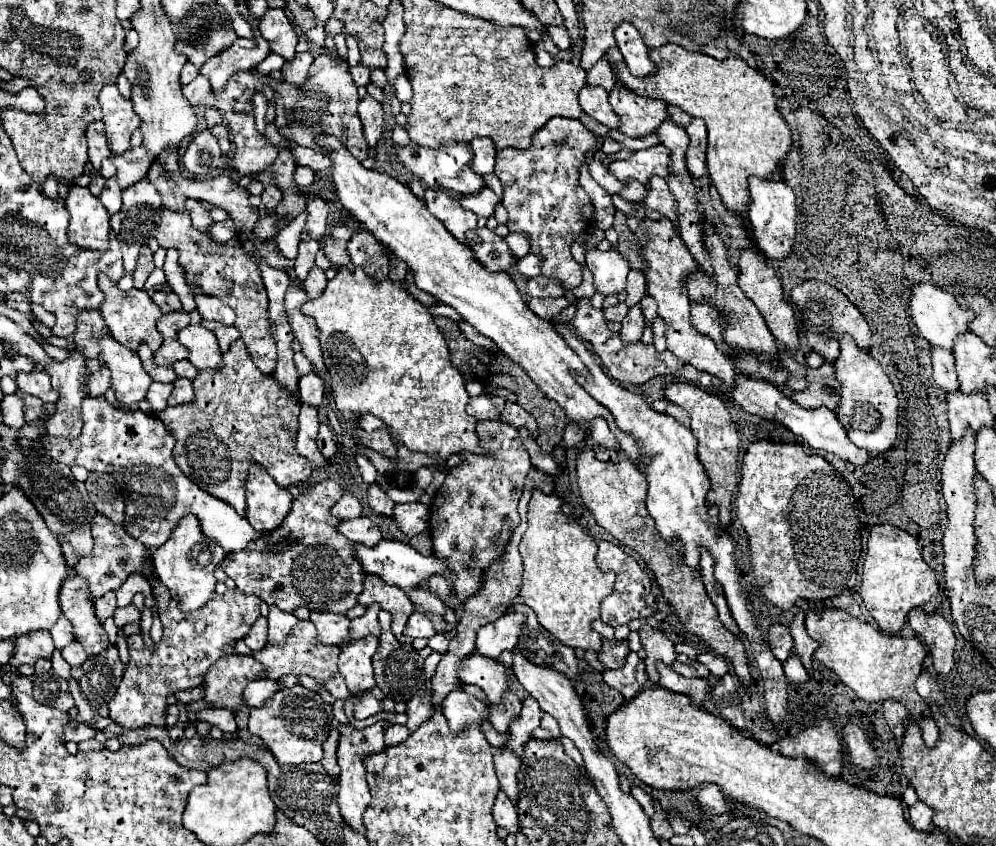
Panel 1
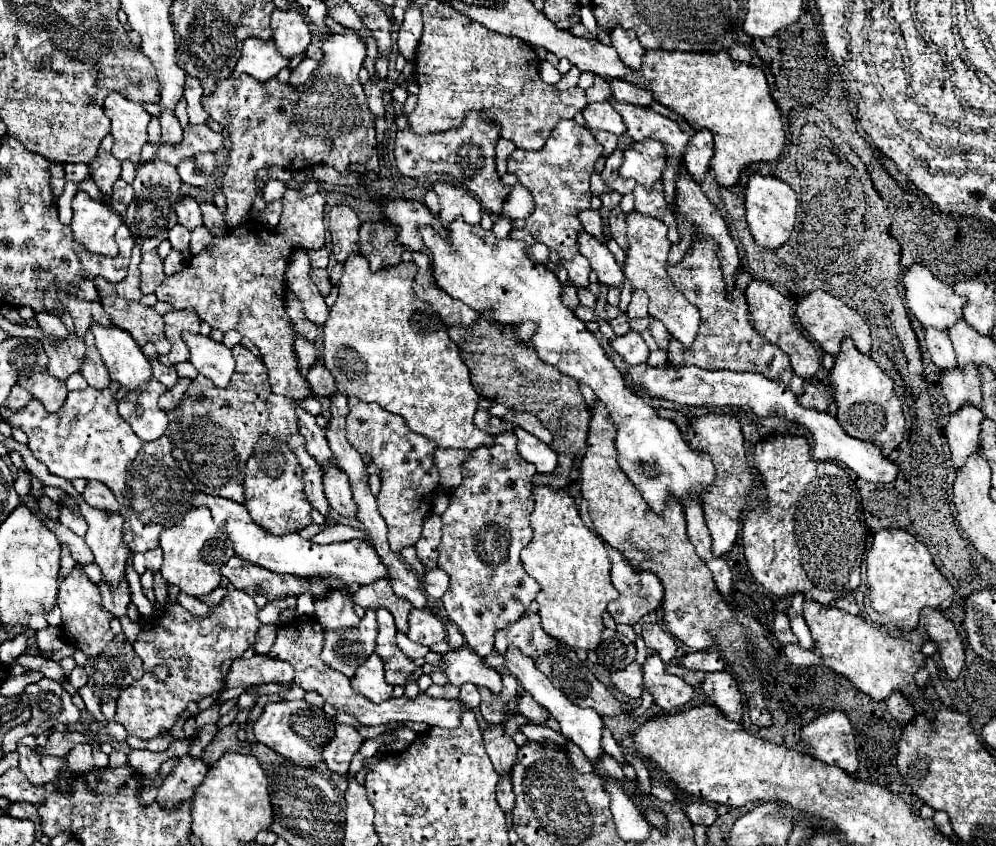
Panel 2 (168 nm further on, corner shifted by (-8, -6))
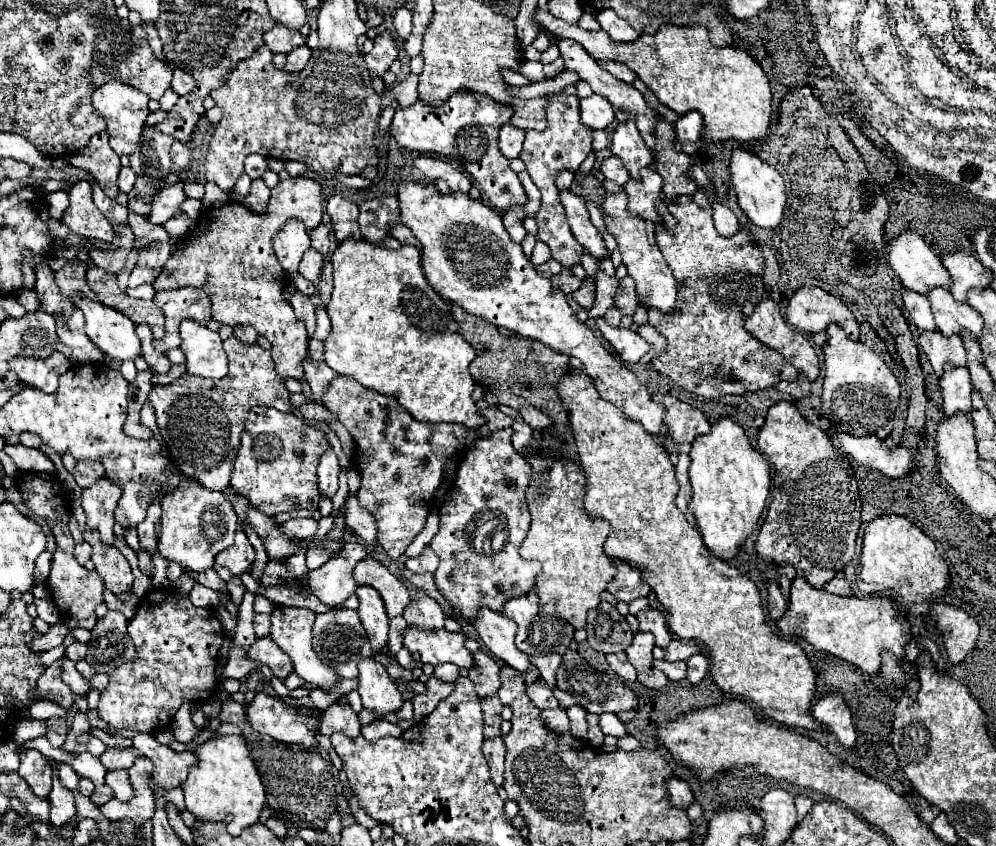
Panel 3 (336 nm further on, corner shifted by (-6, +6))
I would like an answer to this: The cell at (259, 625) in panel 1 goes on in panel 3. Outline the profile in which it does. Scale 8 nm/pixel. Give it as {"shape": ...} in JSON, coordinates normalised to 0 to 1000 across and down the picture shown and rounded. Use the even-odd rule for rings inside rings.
{"shape":[[[255,726],[255,747],[257,747],[257,754],[265,754],[271,749],[271,728],[269,726]]]}

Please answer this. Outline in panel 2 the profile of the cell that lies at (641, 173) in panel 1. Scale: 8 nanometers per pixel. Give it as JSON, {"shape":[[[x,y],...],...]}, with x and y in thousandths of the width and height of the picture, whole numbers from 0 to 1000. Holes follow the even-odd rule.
{"shape":[[[657,165],[635,168],[627,177],[627,194],[622,199],[624,210],[637,210],[641,217],[653,222],[661,215],[669,196],[669,177]]]}

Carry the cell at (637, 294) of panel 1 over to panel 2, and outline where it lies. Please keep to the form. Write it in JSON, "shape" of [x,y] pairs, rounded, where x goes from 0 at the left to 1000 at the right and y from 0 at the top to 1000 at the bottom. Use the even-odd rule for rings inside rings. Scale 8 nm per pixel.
{"shape":[[[637,343],[631,366],[629,366],[629,374],[631,376],[649,376],[651,374],[651,350],[647,345]]]}

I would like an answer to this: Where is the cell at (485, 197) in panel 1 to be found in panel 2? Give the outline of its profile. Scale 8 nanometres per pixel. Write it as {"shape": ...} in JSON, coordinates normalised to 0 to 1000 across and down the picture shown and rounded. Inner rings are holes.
{"shape":[[[518,217],[512,229],[512,236],[508,236],[508,246],[504,248],[504,253],[512,255],[514,260],[518,260],[518,258],[528,260],[534,253],[534,248],[536,248],[534,229],[524,217]]]}

